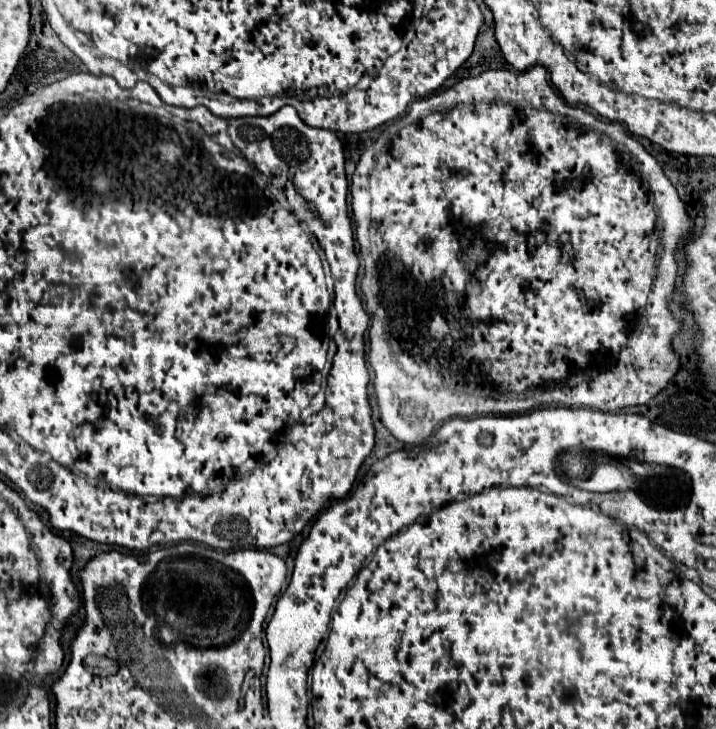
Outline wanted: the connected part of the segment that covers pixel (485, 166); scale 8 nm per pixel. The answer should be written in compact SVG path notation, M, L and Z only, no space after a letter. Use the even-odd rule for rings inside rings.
M542 66L523 72L486 70L476 78L460 80L448 90L430 96L416 100L402 120L390 124L378 136L376 144L362 152L356 172L352 174L352 216L356 220L360 254L364 256L364 278L360 290L372 318L372 328L382 328L370 328L368 354L376 374L374 394L382 424L398 442L420 444L452 416L522 414L552 404L618 412L628 406L648 404L680 370L680 356L672 348L672 338L682 330L682 322L670 312L678 272L674 252L684 236L694 230L694 220L686 212L686 202L678 198L678 192L666 178L662 166L638 140L634 140L634 136L626 132L620 122L600 120L580 106L566 104L554 92L548 81L548 72ZM436 282L438 290L440 282L444 286L444 308L436 296Z

